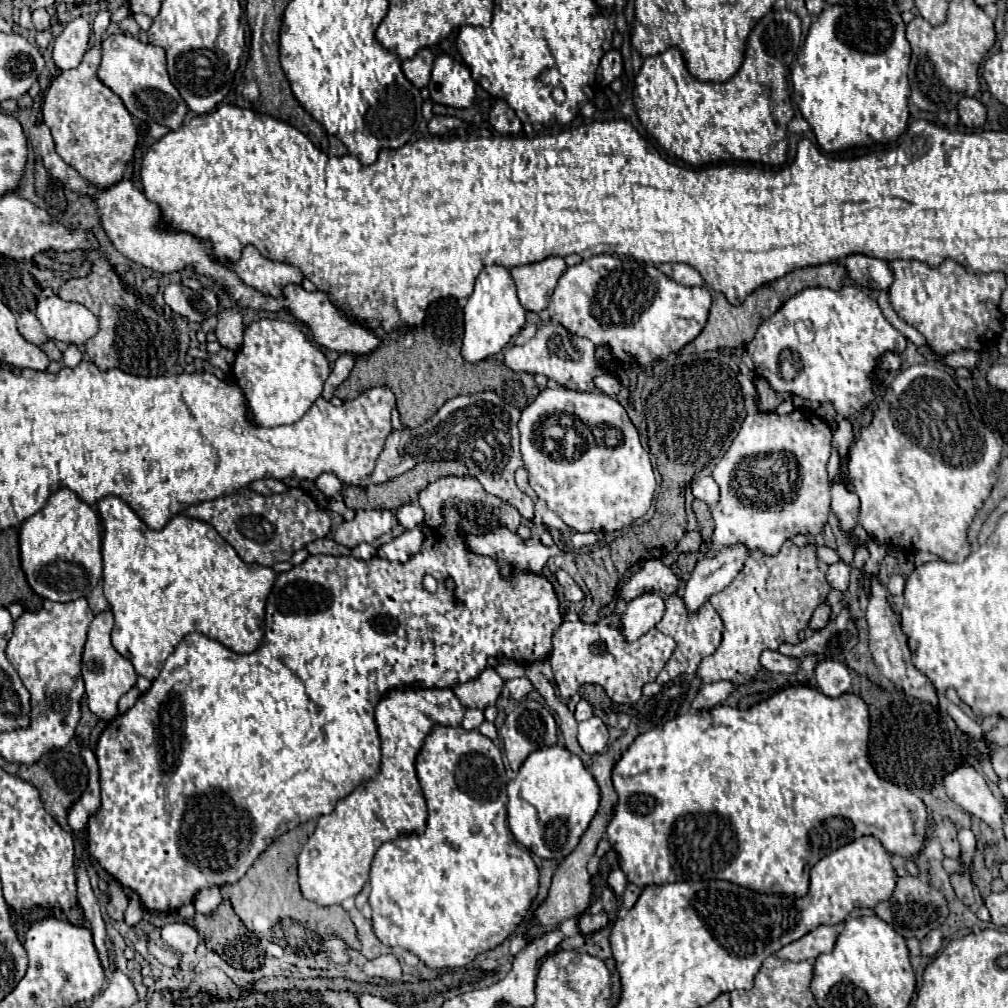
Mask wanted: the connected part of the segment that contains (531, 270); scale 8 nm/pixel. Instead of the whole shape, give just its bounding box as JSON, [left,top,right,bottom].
[509,257,567,313]

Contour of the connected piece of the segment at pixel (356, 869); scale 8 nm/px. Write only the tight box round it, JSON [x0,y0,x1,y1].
[297,687,465,905]

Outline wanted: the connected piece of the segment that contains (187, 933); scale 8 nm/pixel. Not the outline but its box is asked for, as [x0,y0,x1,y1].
[161,923,199,953]

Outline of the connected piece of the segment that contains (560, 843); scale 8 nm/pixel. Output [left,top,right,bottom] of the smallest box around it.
[507,747,599,859]

